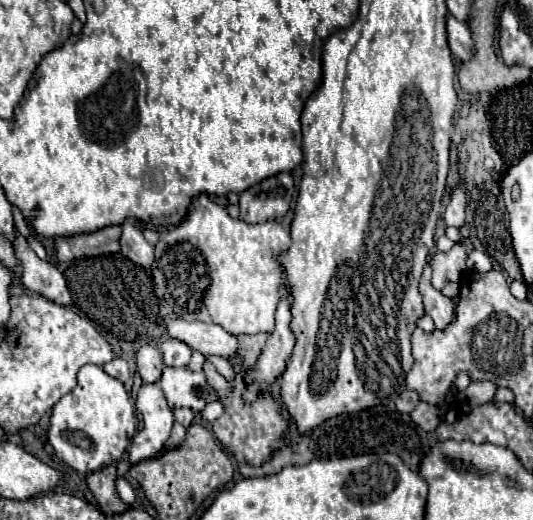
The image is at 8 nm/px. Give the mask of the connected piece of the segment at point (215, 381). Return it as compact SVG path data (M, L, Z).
M207 361L204 364L204 373L208 377L210 387L214 387L218 391L220 401L224 403L224 415L212 423L212 431L220 439L220 443L228 451L234 453L234 457L238 461L246 461L248 465L262 465L264 461L268 461L272 457L274 449L278 447L278 443L282 439L282 431L286 429L286 421L280 413L280 403L276 399L266 397L264 393L260 393L260 397L252 405L246 405L242 399L244 381L242 381L240 363L236 363L234 369L236 369L236 377L234 377L234 385L230 385L224 377L220 377L216 373L216 368L212 363Z

